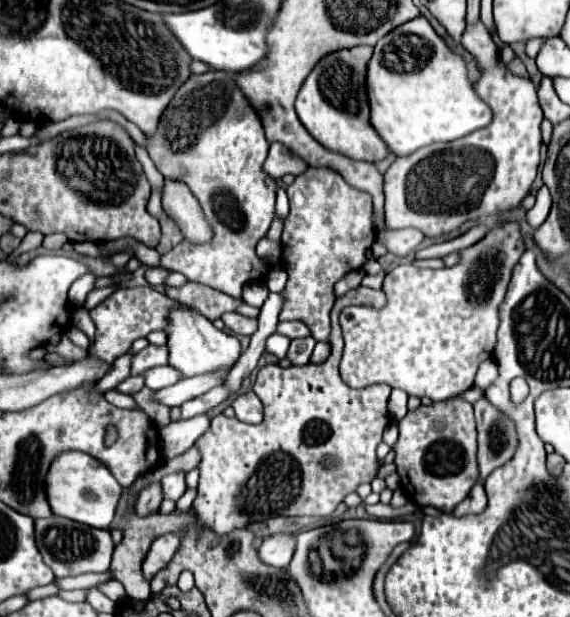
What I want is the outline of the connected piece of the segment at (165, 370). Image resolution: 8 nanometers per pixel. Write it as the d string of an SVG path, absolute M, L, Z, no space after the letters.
M162 365L162 367L148 369L144 373L144 377L146 377L146 387L150 387L152 391L158 391L162 387L168 387L168 385L176 383L180 379L180 373L170 365Z

